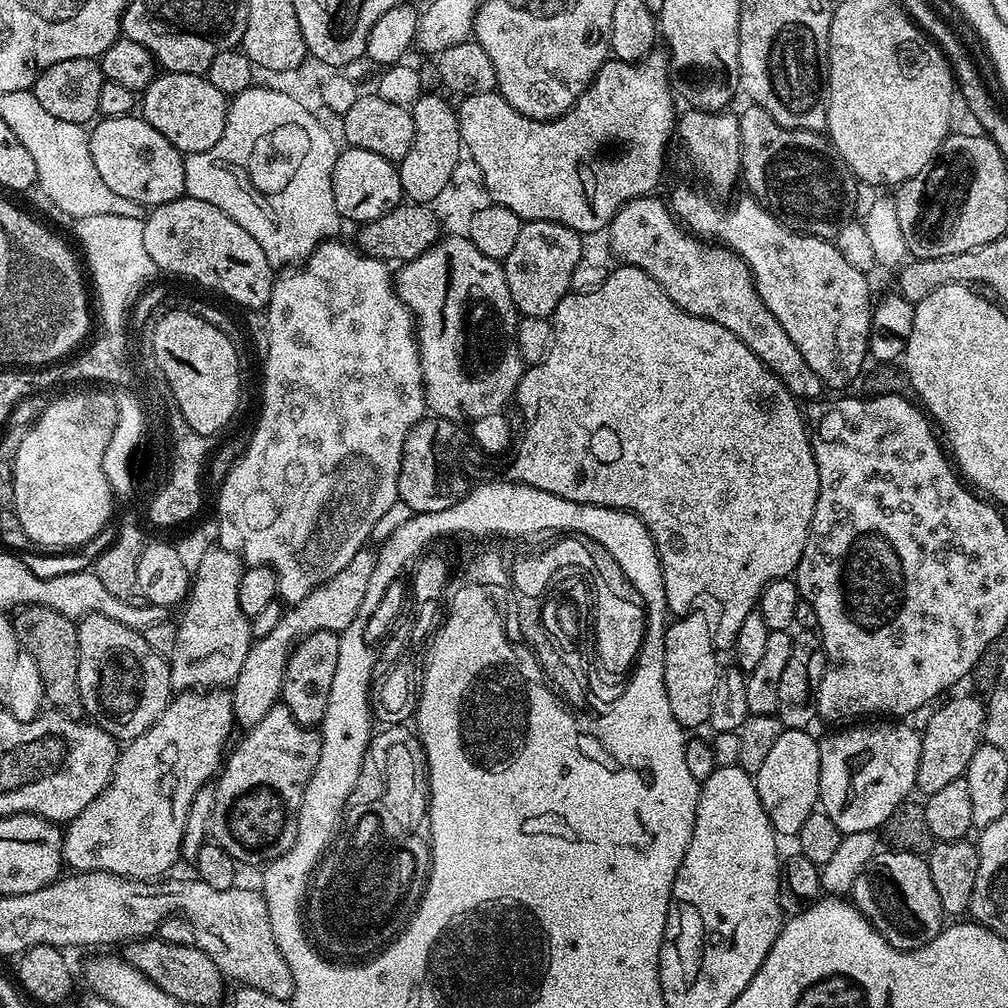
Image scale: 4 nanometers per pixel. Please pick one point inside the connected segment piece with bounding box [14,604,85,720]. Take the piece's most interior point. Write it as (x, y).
(52, 639)

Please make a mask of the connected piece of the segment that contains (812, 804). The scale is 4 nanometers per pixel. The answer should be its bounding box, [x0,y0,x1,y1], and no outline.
[754,728,820,837]

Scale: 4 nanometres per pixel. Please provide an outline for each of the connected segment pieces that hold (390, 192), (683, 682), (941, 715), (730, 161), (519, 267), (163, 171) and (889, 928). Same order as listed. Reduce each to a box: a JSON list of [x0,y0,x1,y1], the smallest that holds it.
[[332,147,404,226],[664,610,722,730],[916,695,986,797],[678,108,742,193],[502,220,582,317],[88,115,185,206],[850,850,946,952]]

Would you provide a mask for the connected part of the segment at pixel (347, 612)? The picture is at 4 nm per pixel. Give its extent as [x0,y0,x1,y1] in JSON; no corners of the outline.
[231,546,378,730]

